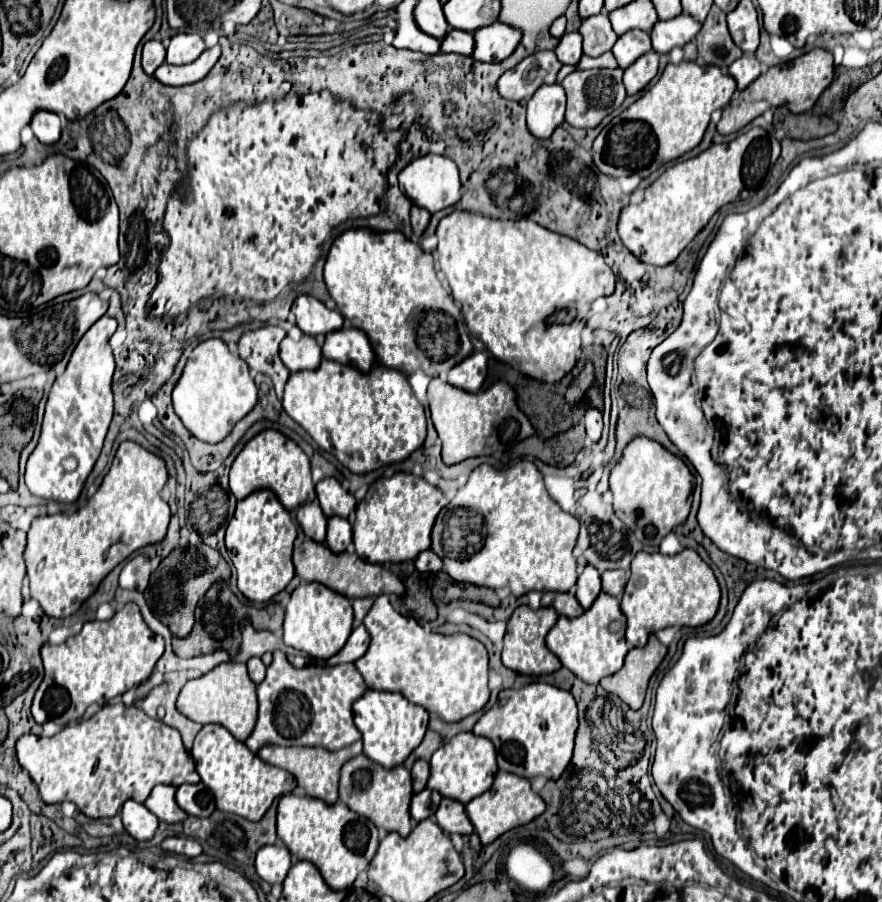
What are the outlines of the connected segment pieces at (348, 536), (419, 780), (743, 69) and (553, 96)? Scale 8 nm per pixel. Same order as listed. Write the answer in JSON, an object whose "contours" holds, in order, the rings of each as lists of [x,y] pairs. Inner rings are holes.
{"contours":[[[[340,517],[328,519],[326,545],[330,547],[330,551],[342,553],[348,549],[350,543],[352,543],[352,525],[348,523],[348,519],[340,519]]],[[[418,759],[414,763],[414,767],[412,767],[412,789],[414,789],[414,793],[418,793],[418,791],[422,791],[426,787],[428,773],[430,773],[428,763],[422,761],[422,759]]],[[[742,55],[728,67],[728,73],[734,77],[738,91],[742,91],[760,75],[760,61],[754,55]]],[[[560,83],[540,87],[534,97],[528,99],[526,115],[528,115],[528,129],[532,135],[540,139],[548,139],[554,129],[564,121],[566,109],[566,95]]]]}

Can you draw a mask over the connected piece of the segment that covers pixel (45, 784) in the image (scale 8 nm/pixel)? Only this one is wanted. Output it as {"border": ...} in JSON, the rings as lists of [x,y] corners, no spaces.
{"border":[[[124,703],[106,705],[90,719],[80,721],[76,725],[68,725],[54,737],[22,735],[16,743],[16,753],[18,753],[18,763],[22,765],[22,769],[26,769],[32,781],[38,785],[38,791],[44,803],[72,801],[86,817],[92,817],[92,819],[114,817],[120,811],[122,803],[128,799],[144,803],[152,787],[160,783],[180,787],[184,783],[200,781],[194,769],[194,761],[182,745],[180,733],[174,727],[168,727],[158,719],[150,719],[142,709],[134,705],[126,707]]]}

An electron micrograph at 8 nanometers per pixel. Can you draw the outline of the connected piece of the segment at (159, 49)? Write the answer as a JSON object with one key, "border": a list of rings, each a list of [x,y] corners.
{"border":[[[156,39],[146,41],[144,49],[142,49],[142,69],[148,75],[152,75],[164,63],[164,57],[166,57],[166,49],[160,41],[156,41]]]}

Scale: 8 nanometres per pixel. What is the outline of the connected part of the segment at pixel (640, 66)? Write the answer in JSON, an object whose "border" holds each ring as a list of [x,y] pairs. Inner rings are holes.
{"border":[[[648,51],[646,55],[638,57],[624,71],[624,87],[628,95],[634,95],[640,89],[644,89],[650,83],[650,79],[656,77],[656,73],[658,73],[658,53],[656,51]]]}

